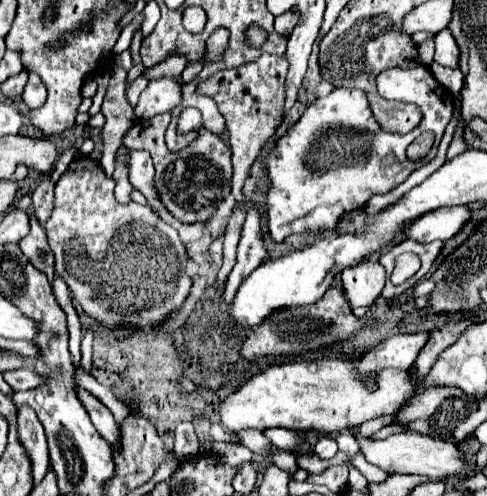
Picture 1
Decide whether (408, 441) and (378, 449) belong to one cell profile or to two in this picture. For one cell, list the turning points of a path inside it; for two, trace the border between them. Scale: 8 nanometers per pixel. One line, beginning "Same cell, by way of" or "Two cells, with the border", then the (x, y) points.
Same cell, by way of (393, 449)

